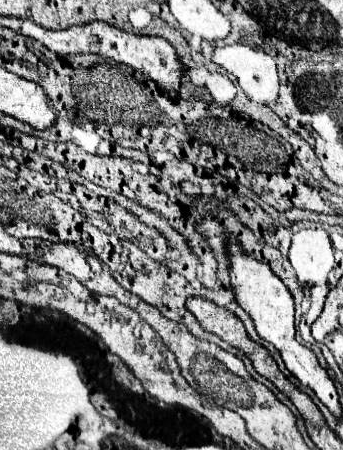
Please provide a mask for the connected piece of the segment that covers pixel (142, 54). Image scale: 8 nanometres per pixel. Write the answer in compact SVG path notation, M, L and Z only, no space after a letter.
M99 21L99 47L119 47L119 63L131 63L133 69L147 67L147 63L151 63L151 79L159 87L167 89L169 93L179 95L185 67L169 41L165 41L163 37L143 37L143 35L131 33L131 35L119 35L119 43L111 43L111 39L115 39L115 35L111 35L111 31L115 31L115 27L107 27L105 21Z

